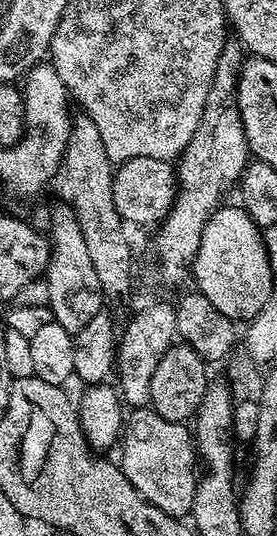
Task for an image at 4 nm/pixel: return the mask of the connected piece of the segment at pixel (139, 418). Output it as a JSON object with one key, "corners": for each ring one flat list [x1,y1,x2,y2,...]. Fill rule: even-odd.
{"corners":[[136,409,131,414,118,443,120,471,150,505,178,520,191,516,198,482,198,452,193,432,185,424,166,421,151,409]]}

